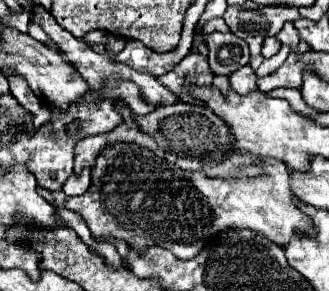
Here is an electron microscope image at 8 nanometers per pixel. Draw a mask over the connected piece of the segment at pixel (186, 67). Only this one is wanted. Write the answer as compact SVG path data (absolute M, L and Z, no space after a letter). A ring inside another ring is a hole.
M198 53L186 55L176 65L176 69L162 75L160 81L162 81L162 85L170 87L170 91L174 91L176 97L182 99L184 103L206 107L206 104L204 105L198 99L192 99L192 95L188 93L190 87L212 87L212 73L210 73L208 61L202 55L198 55Z

